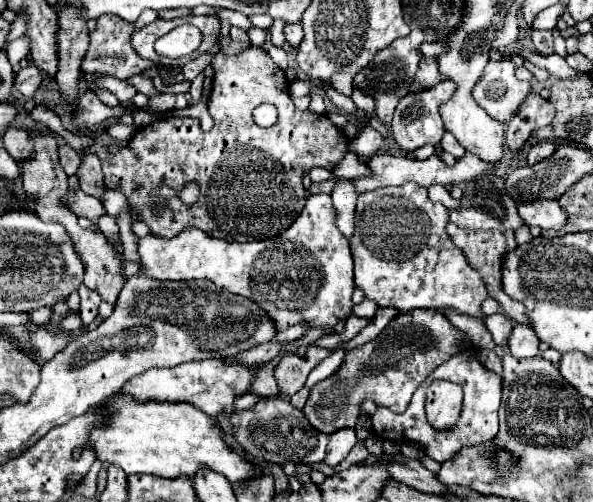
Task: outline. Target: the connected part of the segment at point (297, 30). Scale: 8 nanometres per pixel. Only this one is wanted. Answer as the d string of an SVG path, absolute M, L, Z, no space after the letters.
M299 22L287 24L287 26L285 26L285 38L287 38L287 42L291 44L291 48L297 50L297 46L299 46L301 40L303 40L303 28L301 28L301 24L299 24Z

